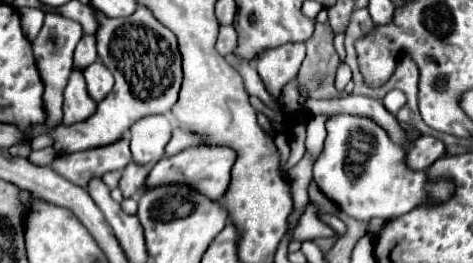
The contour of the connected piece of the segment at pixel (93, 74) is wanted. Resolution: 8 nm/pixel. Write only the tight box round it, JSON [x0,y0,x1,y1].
[84,61,114,101]

